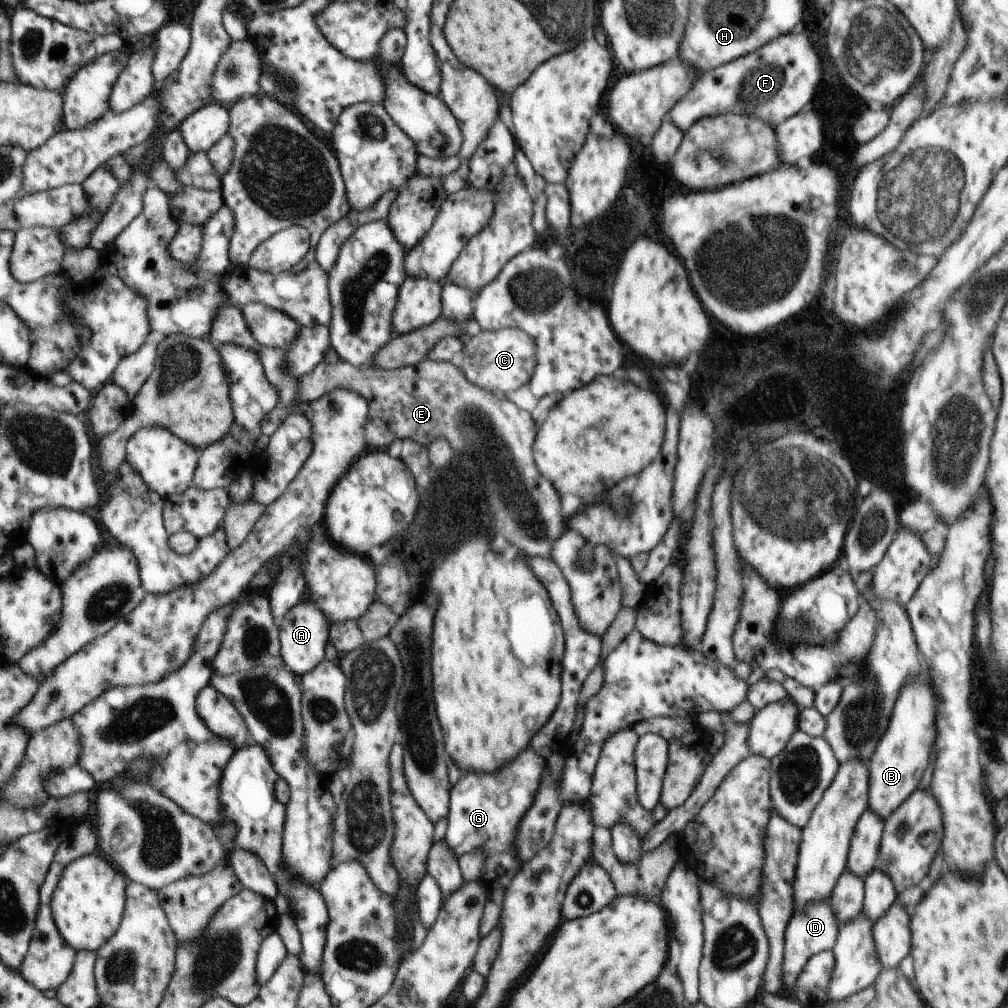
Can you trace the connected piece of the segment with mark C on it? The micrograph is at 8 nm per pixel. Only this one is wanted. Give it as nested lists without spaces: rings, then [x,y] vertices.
[[[508,327],[495,331],[480,331],[478,335],[465,339],[464,350],[466,357],[463,361],[462,372],[470,382],[479,387],[504,396],[508,392],[524,386],[536,368],[537,340],[521,328]]]

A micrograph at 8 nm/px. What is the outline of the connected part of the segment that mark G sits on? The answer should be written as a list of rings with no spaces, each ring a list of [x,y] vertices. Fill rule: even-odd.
[[[534,750],[522,752],[514,762],[498,770],[498,774],[464,774],[449,791],[448,829],[444,840],[456,856],[482,851],[485,867],[478,884],[484,889],[486,902],[484,918],[480,924],[480,936],[484,938],[496,924],[502,912],[502,898],[521,868],[521,860],[516,856],[514,838],[518,834],[518,824],[522,816],[534,802],[534,794],[540,786],[540,778],[546,770],[546,762]]]

